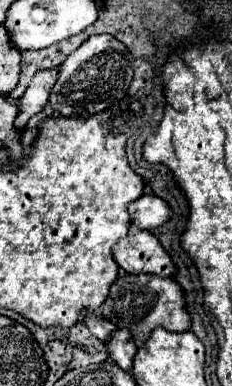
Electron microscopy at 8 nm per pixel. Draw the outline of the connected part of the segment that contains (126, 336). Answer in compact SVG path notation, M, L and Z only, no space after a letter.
M124 328L116 330L116 332L110 336L106 348L108 348L108 352L110 352L110 358L112 358L122 370L130 370L130 368L132 368L132 360L134 360L134 354L136 354L138 348L136 348L136 344L134 344L134 340L132 340L132 336L130 336L130 330L124 330Z

